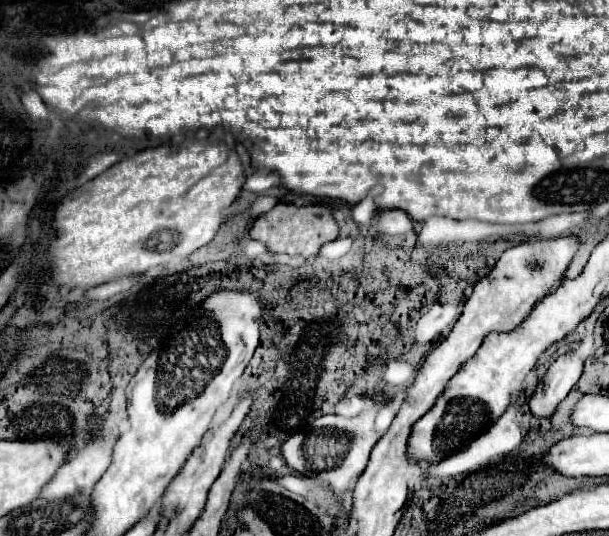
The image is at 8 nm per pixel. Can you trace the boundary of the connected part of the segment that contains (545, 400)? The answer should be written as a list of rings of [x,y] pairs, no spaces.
[[[573,354],[559,356],[547,370],[541,386],[529,400],[531,412],[535,418],[549,418],[555,414],[559,402],[569,394],[569,390],[577,384],[583,372],[583,362]]]

